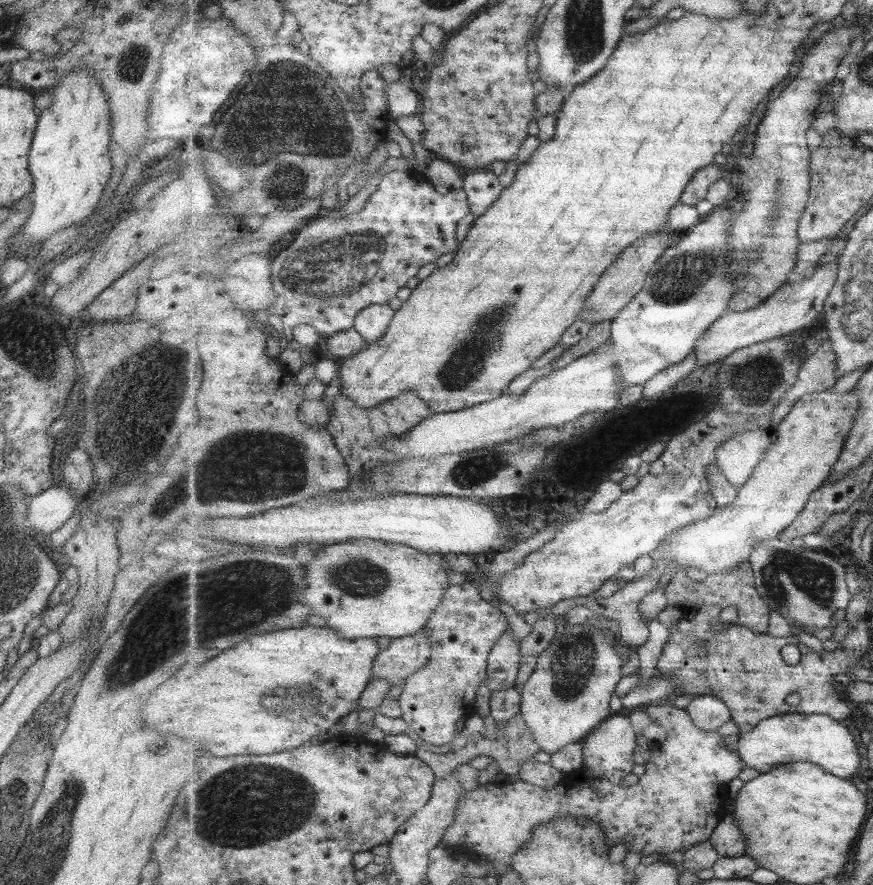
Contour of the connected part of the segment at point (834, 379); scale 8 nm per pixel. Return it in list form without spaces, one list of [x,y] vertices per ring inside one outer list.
[[[827,339],[812,355],[807,357],[800,368],[797,384],[776,405],[772,422],[770,422],[773,428],[791,412],[794,404],[802,396],[833,388],[840,379],[838,368],[837,353],[830,339]]]

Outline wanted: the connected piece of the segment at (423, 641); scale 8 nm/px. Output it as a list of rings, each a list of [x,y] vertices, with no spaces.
[[[425,628],[411,636],[392,639],[376,658],[374,678],[387,679],[392,685],[403,685],[406,678],[421,670],[432,655],[432,640]]]

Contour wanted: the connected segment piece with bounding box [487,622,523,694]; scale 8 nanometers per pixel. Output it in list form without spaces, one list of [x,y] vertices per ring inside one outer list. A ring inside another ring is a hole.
[[[509,622],[509,628],[490,652],[487,685],[491,694],[503,687],[512,687],[517,682],[517,673],[521,671],[519,666],[523,660],[519,643]],[[499,672],[505,674],[505,680],[495,680]]]

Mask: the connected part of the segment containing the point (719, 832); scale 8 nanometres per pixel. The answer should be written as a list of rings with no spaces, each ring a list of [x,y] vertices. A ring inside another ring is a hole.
[[[727,814],[715,828],[710,841],[715,845],[721,857],[739,857],[745,854],[745,834],[737,828],[731,814]]]

